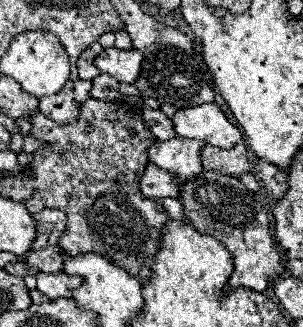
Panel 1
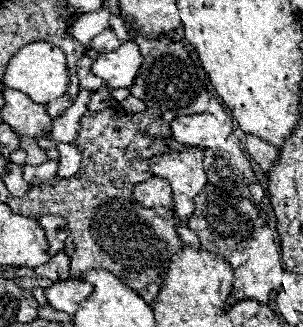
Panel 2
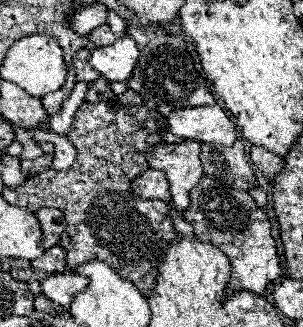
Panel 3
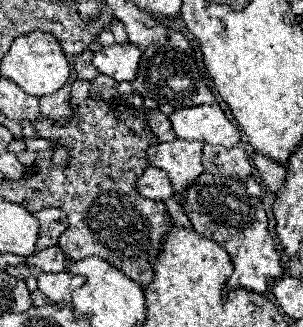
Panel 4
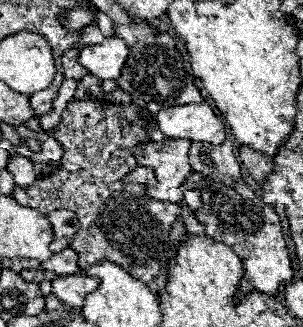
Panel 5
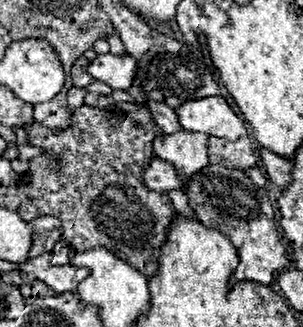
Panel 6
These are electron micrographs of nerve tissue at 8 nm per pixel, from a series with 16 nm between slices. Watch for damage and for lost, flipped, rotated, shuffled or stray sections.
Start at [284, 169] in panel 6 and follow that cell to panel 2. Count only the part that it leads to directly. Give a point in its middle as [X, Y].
[263, 153]

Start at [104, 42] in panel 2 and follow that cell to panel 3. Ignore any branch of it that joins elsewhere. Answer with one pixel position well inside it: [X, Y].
[103, 35]

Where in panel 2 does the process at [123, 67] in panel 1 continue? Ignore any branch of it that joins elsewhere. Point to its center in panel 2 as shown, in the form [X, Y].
[119, 69]

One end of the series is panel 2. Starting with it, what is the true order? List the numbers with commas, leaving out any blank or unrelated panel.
2, 3, 5, 4, 6, 1

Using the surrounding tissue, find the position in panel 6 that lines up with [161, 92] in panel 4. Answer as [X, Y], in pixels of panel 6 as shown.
[166, 84]

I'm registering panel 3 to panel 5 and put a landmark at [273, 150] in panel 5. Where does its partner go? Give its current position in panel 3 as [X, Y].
[285, 152]

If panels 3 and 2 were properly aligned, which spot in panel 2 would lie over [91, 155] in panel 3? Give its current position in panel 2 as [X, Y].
[95, 162]

